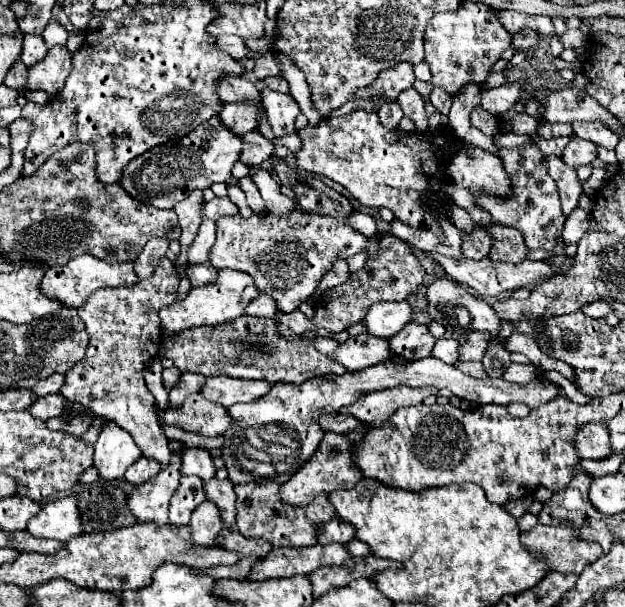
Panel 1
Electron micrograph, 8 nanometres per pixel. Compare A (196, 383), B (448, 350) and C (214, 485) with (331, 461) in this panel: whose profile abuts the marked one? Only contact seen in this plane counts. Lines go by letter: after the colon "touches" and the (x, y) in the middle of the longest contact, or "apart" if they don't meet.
A: apart
B: apart
C: apart

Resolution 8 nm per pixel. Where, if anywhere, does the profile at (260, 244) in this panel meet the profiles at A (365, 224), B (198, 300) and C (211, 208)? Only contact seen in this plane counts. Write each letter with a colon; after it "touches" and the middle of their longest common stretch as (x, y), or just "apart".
A: touches (358, 231)
B: touches (243, 272)
C: touches (227, 216)

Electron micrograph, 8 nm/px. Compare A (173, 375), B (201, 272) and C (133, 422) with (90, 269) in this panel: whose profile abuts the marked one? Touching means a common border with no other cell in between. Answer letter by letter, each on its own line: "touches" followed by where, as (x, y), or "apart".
A: apart
B: apart
C: touches (108, 287)

